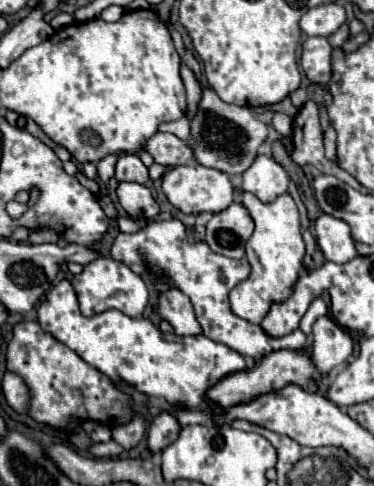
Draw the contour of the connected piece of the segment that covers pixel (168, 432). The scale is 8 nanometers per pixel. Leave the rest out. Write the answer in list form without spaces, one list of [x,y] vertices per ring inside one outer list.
[[[161,413],[153,419],[149,433],[147,433],[147,447],[151,453],[163,451],[167,445],[171,445],[179,435],[179,423],[171,413]]]

